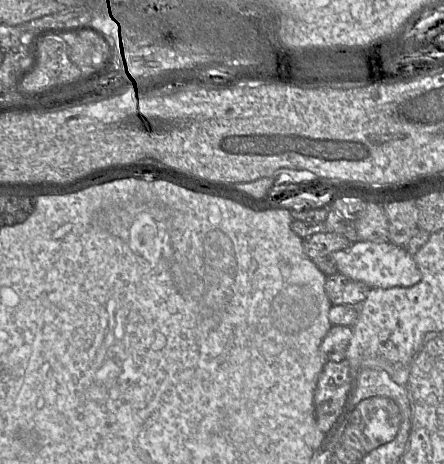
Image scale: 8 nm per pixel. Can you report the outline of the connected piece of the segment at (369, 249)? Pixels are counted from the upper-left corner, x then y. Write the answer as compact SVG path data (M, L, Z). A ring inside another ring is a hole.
M358 240L350 243L343 250L333 253L332 259L336 264L338 273L362 282L370 288L411 287L422 278L413 255L406 248L397 246L390 241Z

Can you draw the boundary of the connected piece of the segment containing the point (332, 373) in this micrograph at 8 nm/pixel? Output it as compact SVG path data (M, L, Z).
M346 358L325 363L314 393L316 423L323 433L330 433L339 422L352 386L353 373Z

